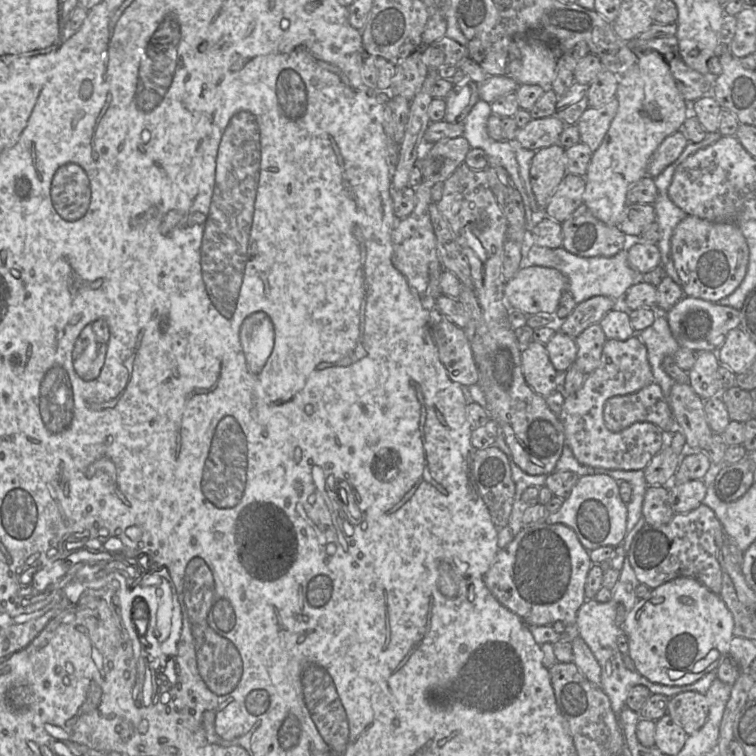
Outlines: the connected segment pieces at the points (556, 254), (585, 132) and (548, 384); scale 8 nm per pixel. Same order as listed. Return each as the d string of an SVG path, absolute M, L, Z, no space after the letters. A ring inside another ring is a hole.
M528 240L525 251L525 264L554 268L567 279L567 290L577 304L594 296L608 296L617 300L625 296L627 290L636 282L641 281L640 274L628 262L627 249L622 249L611 257L581 257L570 253L565 248L548 248L532 244Z
M615 97L601 107L588 107L577 121L580 142L588 145L592 152L602 143L617 109L618 100Z
M531 341L522 348L522 372L528 385L543 397L558 388L558 371L552 364L545 344Z

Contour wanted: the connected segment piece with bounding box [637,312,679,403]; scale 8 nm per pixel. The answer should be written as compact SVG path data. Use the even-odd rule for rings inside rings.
M658 312L653 324L637 335L647 348L653 379L669 403L669 394L676 382L663 369L663 360L666 356L674 356L679 344L672 335L666 313Z

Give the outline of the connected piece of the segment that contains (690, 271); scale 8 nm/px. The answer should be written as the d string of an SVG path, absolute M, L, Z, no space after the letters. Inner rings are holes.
M687 215L673 230L670 258L685 296L716 303L730 295L743 281L749 262L749 248L737 224Z

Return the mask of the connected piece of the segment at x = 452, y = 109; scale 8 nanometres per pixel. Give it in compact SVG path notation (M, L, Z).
M470 80L453 86L445 97L444 121L449 123L463 122L479 99L478 84L476 82Z

